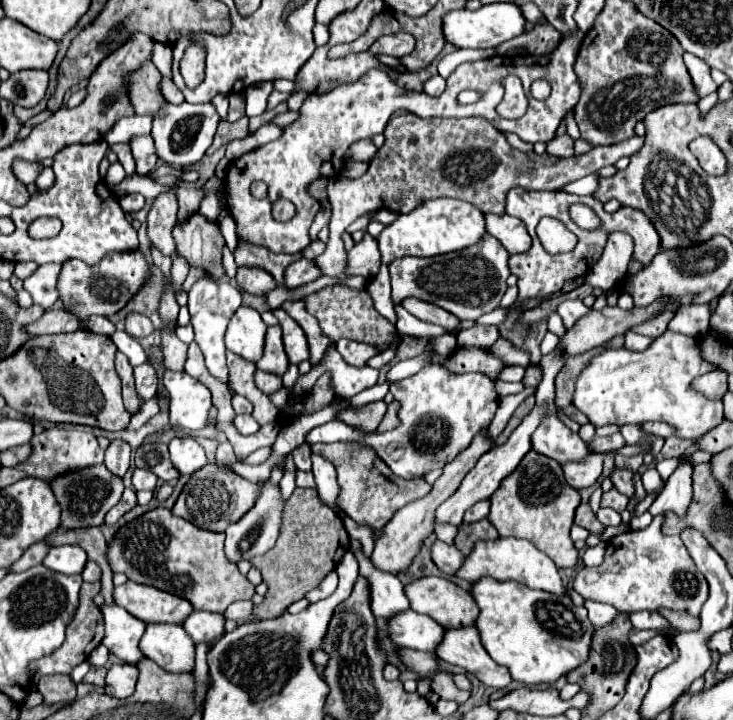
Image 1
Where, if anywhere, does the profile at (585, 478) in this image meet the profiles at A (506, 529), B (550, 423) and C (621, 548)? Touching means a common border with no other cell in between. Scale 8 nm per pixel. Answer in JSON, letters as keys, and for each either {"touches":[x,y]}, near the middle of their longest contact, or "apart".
{"A":{"touches":[566,479]},"B":{"touches":[578,460]},"C":"apart"}

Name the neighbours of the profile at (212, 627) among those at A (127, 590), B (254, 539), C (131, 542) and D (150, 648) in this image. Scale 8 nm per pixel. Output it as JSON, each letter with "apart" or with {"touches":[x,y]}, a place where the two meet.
{"A":{"touches":[187,617]},"B":"apart","C":{"touches":[209,611]},"D":{"touches":[188,634]}}

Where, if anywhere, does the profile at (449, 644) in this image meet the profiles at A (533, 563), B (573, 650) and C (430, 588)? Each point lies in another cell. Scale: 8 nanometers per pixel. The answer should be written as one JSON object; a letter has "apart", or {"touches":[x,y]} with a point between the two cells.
{"A":"apart","B":{"touches":[490,655]},"C":{"touches":[460,627]}}

